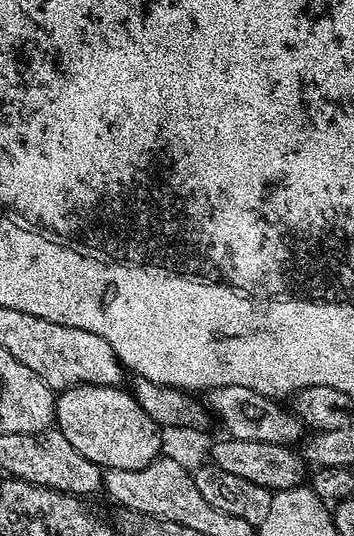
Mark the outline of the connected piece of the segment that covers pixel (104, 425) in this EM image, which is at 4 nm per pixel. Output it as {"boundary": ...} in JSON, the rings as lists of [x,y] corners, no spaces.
{"boundary":[[[75,386],[59,391],[54,426],[86,460],[94,460],[104,470],[146,468],[146,464],[161,457],[161,427],[120,386]]]}

